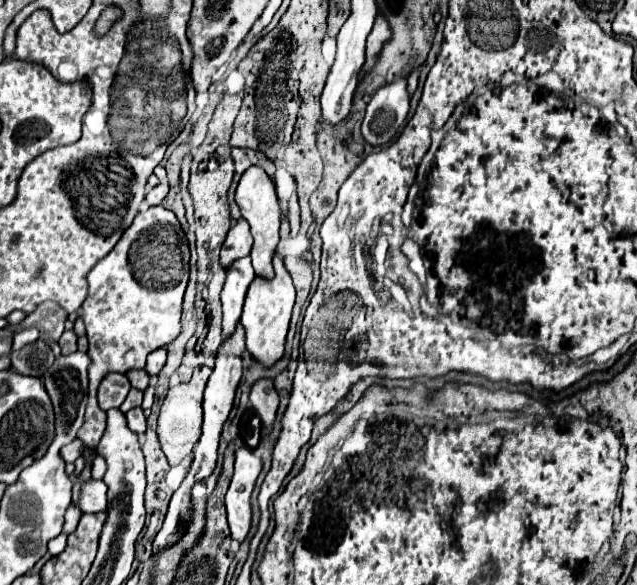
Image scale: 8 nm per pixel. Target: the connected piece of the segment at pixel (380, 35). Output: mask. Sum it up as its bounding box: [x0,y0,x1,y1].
[361,16,391,74]

